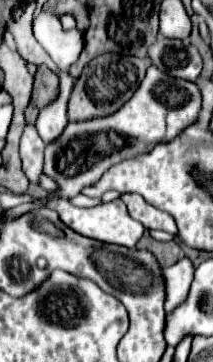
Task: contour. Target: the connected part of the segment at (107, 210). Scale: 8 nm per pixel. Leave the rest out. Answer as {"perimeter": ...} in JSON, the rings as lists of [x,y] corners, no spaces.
{"perimeter":[[[55,199],[49,203],[49,208],[55,209],[61,217],[61,221],[71,227],[75,233],[103,241],[103,243],[115,243],[115,245],[125,245],[125,247],[135,247],[137,241],[141,239],[145,227],[141,223],[135,223],[135,219],[131,219],[131,215],[127,215],[127,205],[121,199],[115,199],[111,203],[101,203],[97,207],[91,209],[81,209],[81,207],[73,207],[67,199]]]}

